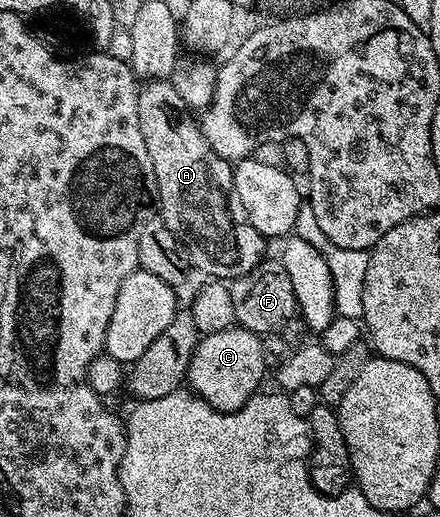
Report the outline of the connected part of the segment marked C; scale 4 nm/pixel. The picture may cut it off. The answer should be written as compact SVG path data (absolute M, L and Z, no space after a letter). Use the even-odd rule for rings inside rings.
M241 325L205 336L196 345L188 365L186 383L189 390L218 411L238 411L259 394L258 386L266 375L266 351L262 343L259 335Z

